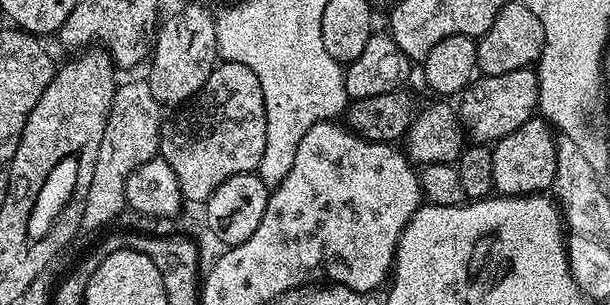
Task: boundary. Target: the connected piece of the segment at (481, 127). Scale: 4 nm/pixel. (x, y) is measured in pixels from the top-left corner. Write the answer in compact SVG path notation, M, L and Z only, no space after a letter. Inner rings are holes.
M527 67L495 77L479 76L466 86L460 100L460 116L465 132L469 136L471 133L473 140L478 143L499 141L504 139L504 135L512 135L516 127L524 127L524 123L528 123L539 112L537 72Z

